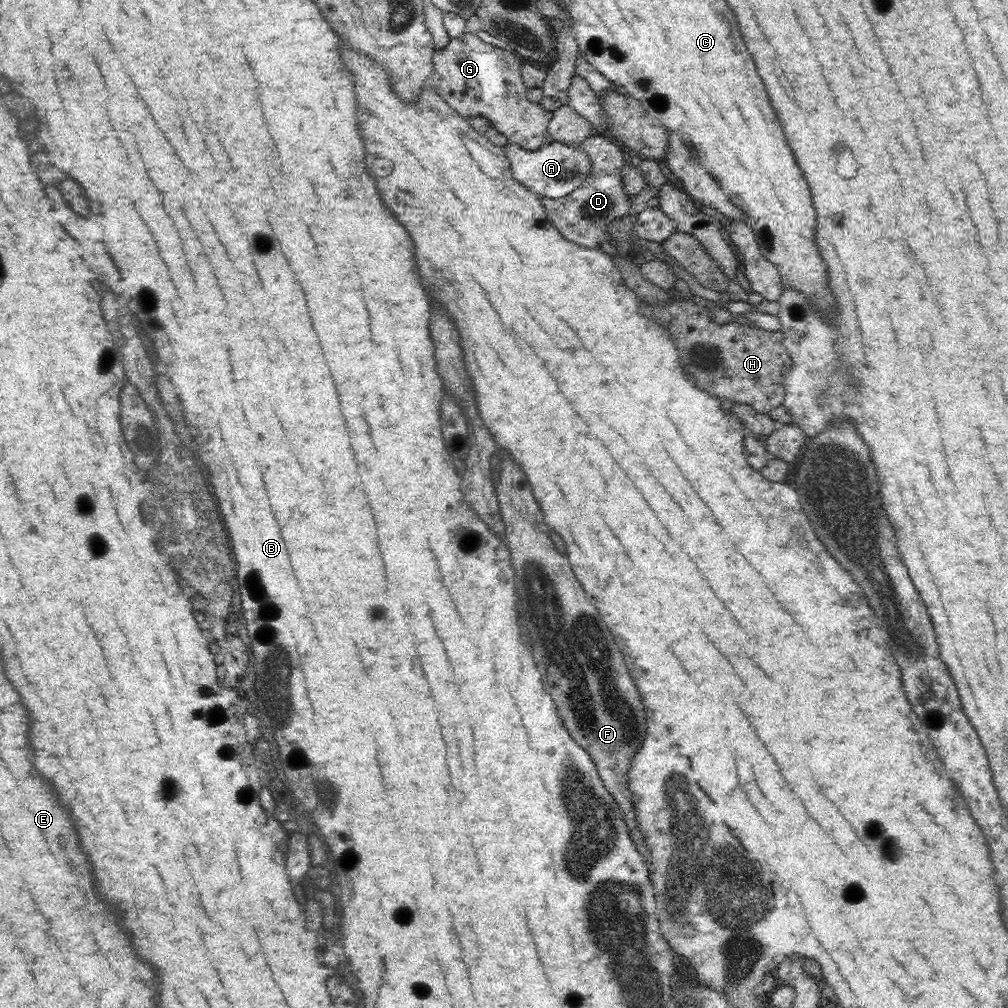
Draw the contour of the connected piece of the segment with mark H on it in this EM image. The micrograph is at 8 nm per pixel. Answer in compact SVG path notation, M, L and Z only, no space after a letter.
M640 301L639 313L669 331L678 345L679 360L690 373L691 379L718 399L736 400L766 412L783 404L785 390L783 368L790 368L781 331L766 331L755 325L744 325L736 320L725 324L715 323L708 308L700 310L692 301L650 305Z

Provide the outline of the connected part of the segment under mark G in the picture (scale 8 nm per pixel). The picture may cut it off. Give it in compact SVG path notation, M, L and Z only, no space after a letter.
M462 34L458 38L451 38L448 46L433 54L433 72L427 83L436 94L443 98L448 106L457 110L464 118L484 116L488 118L490 126L504 134L509 144L518 145L524 150L538 150L542 146L553 144L554 139L549 133L549 124L553 113L546 110L541 103L534 104L527 99L527 86L521 76L522 60L516 52L486 44L475 34Z

